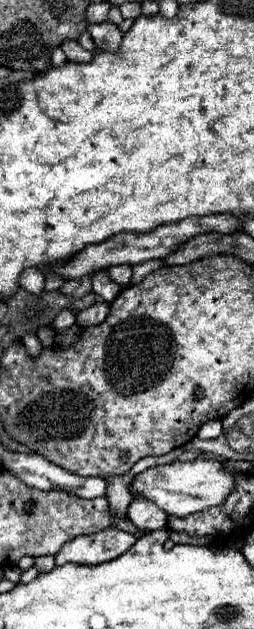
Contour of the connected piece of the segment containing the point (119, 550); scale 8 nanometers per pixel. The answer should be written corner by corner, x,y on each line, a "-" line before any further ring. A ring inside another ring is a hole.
105,528
97,534
73,538
73,542
69,542
69,544
65,544
65,548
61,548
61,552
55,556
55,562
57,562
57,566
103,564
103,562
115,560
121,554
125,554
133,546
135,540
137,538
133,534

